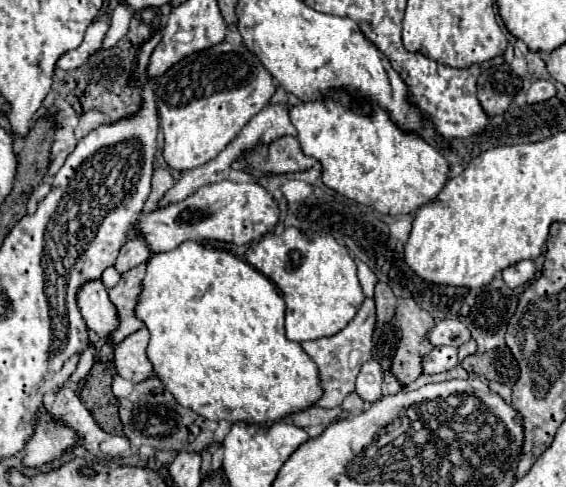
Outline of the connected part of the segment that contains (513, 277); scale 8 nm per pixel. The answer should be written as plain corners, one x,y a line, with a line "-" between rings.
519,261
515,265
509,265
501,271
503,281
511,287
511,289
519,289
525,283
529,283
535,277
535,263
533,261

